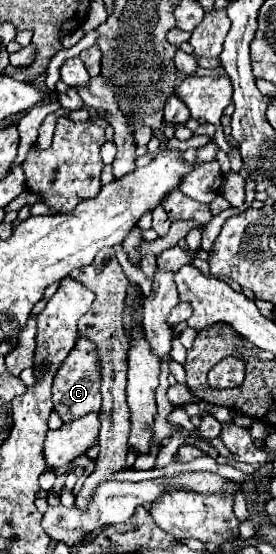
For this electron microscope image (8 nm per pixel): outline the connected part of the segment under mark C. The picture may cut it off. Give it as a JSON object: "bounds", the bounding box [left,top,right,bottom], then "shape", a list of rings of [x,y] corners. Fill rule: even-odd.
{"bounds":[53,338,101,422],"shape":[[[79,338],[65,362],[59,366],[55,378],[53,378],[53,410],[61,416],[63,422],[79,420],[91,412],[99,412],[101,408],[101,392],[99,392],[99,380],[97,380],[97,366],[93,356],[93,344],[89,340]]]}

